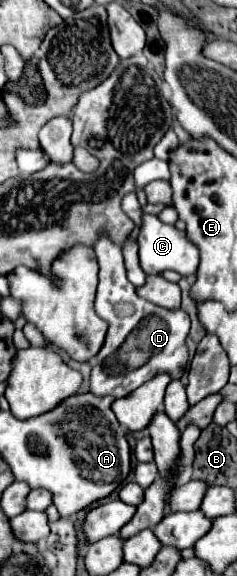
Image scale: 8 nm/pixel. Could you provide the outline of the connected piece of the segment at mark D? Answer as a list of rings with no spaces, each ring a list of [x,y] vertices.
[[[107,237],[97,241],[95,253],[101,267],[95,311],[103,321],[107,321],[109,331],[101,351],[91,359],[91,393],[113,395],[119,399],[159,373],[179,379],[185,373],[189,359],[185,345],[189,333],[189,315],[183,309],[171,311],[141,299],[125,275],[121,247],[113,245],[113,241]]]

